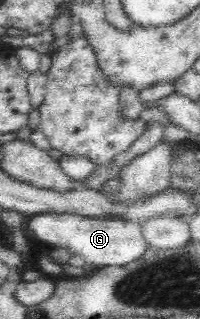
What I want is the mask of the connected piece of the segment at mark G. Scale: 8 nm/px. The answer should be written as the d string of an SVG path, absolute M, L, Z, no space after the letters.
M41 213L31 216L25 223L27 236L49 244L49 248L65 248L79 255L86 264L104 266L123 266L135 262L148 250L141 227L121 219L96 219L76 216L71 213Z

